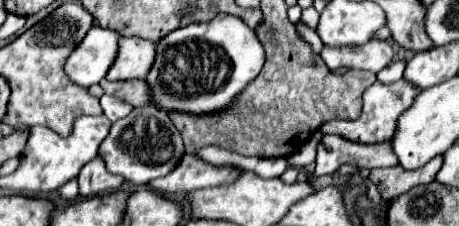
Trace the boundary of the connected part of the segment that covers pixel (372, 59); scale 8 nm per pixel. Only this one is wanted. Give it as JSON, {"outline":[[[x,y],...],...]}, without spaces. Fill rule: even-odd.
{"outline":[[[369,40],[363,46],[343,46],[343,48],[323,46],[321,58],[325,60],[329,70],[345,66],[345,68],[379,72],[391,62],[393,50],[383,40]]]}

